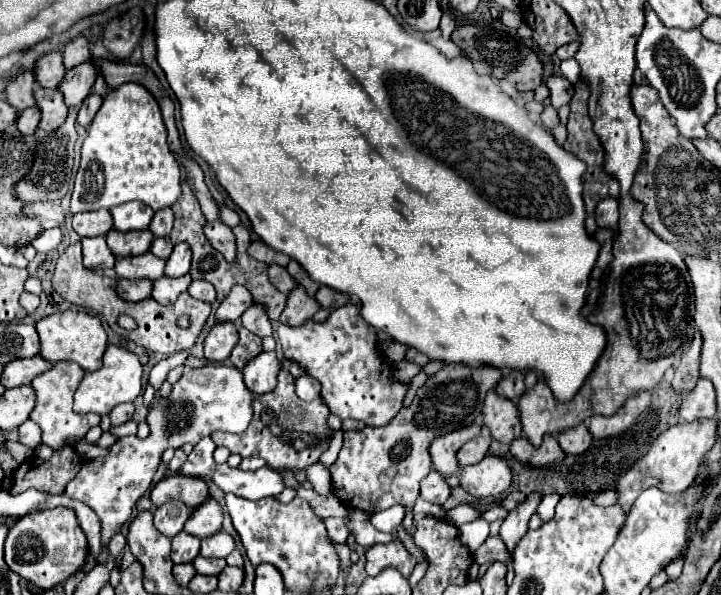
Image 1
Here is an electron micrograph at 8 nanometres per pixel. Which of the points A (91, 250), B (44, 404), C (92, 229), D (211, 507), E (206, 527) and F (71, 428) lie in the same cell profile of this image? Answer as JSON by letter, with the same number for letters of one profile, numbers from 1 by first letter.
{"A":1,"B":2,"C":3,"D":4,"E":4,"F":2}

